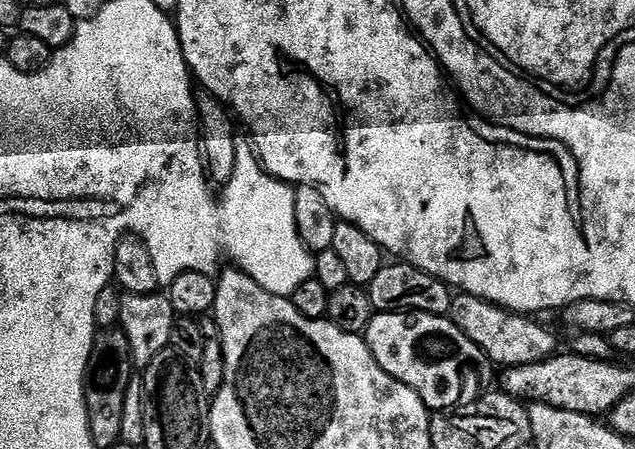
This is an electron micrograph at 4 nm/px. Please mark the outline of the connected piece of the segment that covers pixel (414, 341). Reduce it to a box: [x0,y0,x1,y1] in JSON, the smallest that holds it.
[363,312,486,412]

